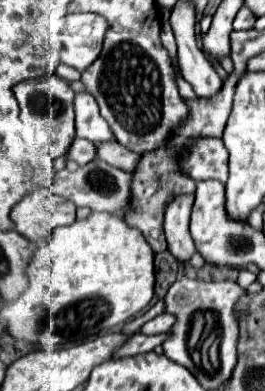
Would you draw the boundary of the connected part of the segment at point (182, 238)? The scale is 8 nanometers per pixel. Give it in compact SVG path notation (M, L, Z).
M190 194L176 196L176 200L172 200L166 206L166 214L164 214L164 232L168 240L168 250L182 264L188 264L192 254L196 254L196 246L188 230L192 204L194 204L194 196Z

